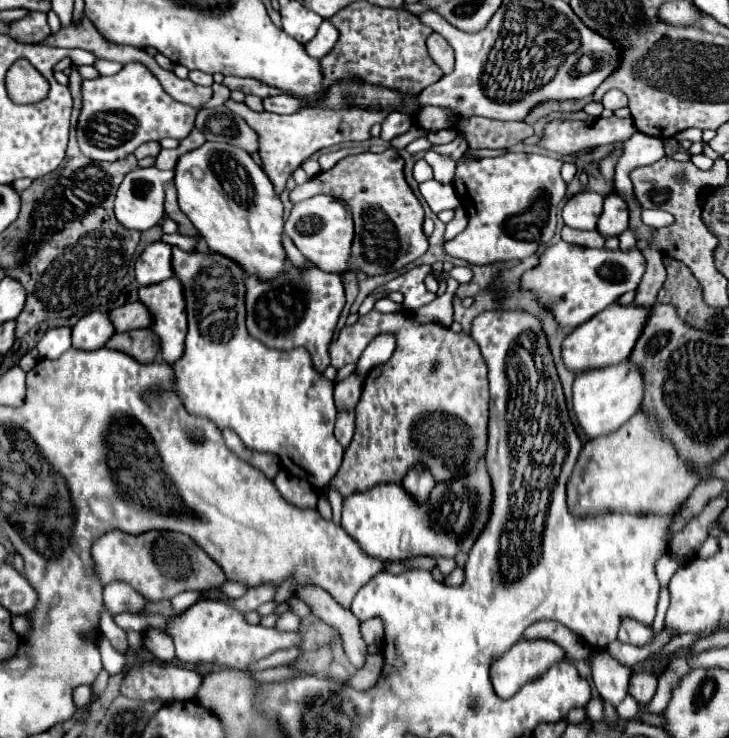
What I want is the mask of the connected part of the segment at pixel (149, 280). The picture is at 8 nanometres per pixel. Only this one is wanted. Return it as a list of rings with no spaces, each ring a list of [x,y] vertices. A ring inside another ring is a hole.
[[[156,241],[144,249],[136,261],[136,281],[142,287],[162,283],[164,279],[174,277],[172,271],[172,247]]]

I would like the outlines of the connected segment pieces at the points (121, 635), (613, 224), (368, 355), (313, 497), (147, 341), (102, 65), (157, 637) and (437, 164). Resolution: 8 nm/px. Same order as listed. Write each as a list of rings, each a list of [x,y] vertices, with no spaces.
[[[108,611],[102,613],[100,619],[100,629],[104,633],[104,637],[110,641],[110,645],[118,651],[118,653],[126,653],[128,649],[128,641],[126,641],[126,633],[112,621],[112,615]]]
[[[606,193],[604,199],[604,211],[598,219],[598,231],[604,237],[620,235],[622,231],[628,229],[628,205],[620,195],[616,193]]]
[[[386,333],[386,335],[378,335],[368,347],[366,351],[362,353],[362,357],[358,359],[358,369],[356,373],[360,375],[366,375],[372,367],[380,365],[380,363],[386,363],[392,353],[394,353],[394,347],[396,347],[396,337],[392,333]]]
[[[280,471],[274,479],[274,485],[290,505],[302,507],[302,509],[316,508],[319,499],[318,491],[310,489],[310,485],[304,479],[298,479],[286,471]]]
[[[134,329],[126,333],[116,333],[108,343],[108,349],[132,355],[140,363],[152,363],[160,353],[160,339],[152,329]]]
[[[98,59],[94,65],[100,75],[116,75],[122,69],[122,63],[114,63],[114,61],[106,61],[106,59]]]
[[[152,631],[144,635],[144,645],[146,649],[158,659],[158,661],[172,661],[174,659],[174,643],[168,635]]]
[[[426,151],[424,159],[430,163],[430,167],[434,169],[434,179],[443,184],[452,184],[454,179],[454,171],[456,171],[456,163],[450,157],[440,157],[434,151]]]

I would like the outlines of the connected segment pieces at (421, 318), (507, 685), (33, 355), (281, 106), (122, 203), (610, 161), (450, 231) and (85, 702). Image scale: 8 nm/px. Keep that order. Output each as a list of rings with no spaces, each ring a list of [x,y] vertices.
[[[454,279],[447,280],[447,289],[444,295],[436,297],[432,303],[416,309],[416,321],[418,323],[438,323],[444,329],[450,329],[452,325],[452,299],[459,283]]]
[[[520,639],[504,655],[492,661],[492,685],[494,691],[508,699],[526,681],[540,677],[552,663],[564,659],[564,649],[546,639]]]
[[[36,348],[25,353],[19,361],[19,366],[25,371],[28,372],[32,369],[39,361],[40,355]]]
[[[288,95],[264,99],[264,109],[272,111],[272,113],[294,113],[298,107],[300,107],[300,103],[294,97],[288,97]]]
[[[156,167],[146,169],[134,169],[130,171],[124,181],[118,187],[116,193],[116,219],[128,227],[146,231],[154,225],[158,225],[164,217],[164,185],[174,177],[174,171],[160,171]]]
[[[615,150],[612,155],[609,155],[607,159],[604,159],[604,161],[600,163],[600,171],[602,171],[602,175],[604,175],[606,179],[612,179],[612,177],[614,177],[615,166],[621,155],[622,150]]]
[[[460,207],[460,209],[456,209],[456,217],[454,217],[454,221],[450,221],[450,223],[446,225],[446,233],[444,233],[444,239],[452,241],[452,239],[454,239],[458,233],[462,233],[462,231],[466,229],[466,225],[468,225],[468,217],[466,217],[464,209]]]
[[[80,685],[74,689],[74,703],[78,709],[86,709],[90,707],[98,697],[94,695],[94,689],[92,685]]]

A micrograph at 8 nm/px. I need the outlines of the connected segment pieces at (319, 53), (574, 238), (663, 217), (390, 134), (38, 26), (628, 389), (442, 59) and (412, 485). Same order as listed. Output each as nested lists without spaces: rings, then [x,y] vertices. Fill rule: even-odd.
[[[324,19],[322,25],[320,25],[320,29],[318,29],[318,33],[316,33],[316,37],[312,41],[308,41],[304,45],[304,49],[306,49],[306,53],[310,57],[322,59],[334,47],[336,39],[338,39],[338,31],[334,29],[334,25],[328,19]]]
[[[572,227],[562,229],[562,239],[566,243],[574,243],[574,245],[582,245],[582,247],[604,247],[604,241],[606,241],[596,229],[580,231],[580,229],[572,229]]]
[[[643,209],[641,218],[646,225],[655,228],[667,227],[674,223],[674,217],[661,209]]]
[[[397,111],[390,113],[382,122],[380,137],[385,141],[391,141],[394,137],[408,131],[411,124],[413,125],[411,118],[408,117],[408,115]]]
[[[32,11],[24,19],[10,23],[10,37],[22,43],[40,43],[50,35],[46,13]]]
[[[632,361],[584,371],[574,381],[574,413],[588,437],[608,435],[624,425],[640,407],[644,397],[644,377]]]
[[[432,33],[428,37],[428,51],[430,51],[430,57],[438,63],[438,67],[448,75],[452,73],[454,69],[454,51],[450,47],[450,43],[438,35],[438,33]]]
[[[414,465],[414,467],[406,473],[402,485],[404,485],[404,489],[406,489],[410,495],[414,495],[416,501],[424,503],[424,501],[428,499],[430,491],[432,491],[432,487],[436,485],[436,481],[434,481],[432,473],[428,471],[428,467],[422,467],[422,469],[420,469],[420,465]]]

